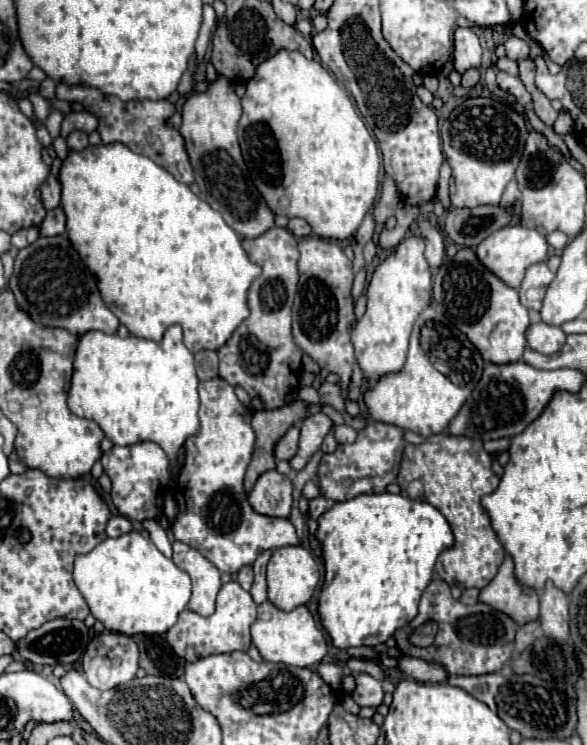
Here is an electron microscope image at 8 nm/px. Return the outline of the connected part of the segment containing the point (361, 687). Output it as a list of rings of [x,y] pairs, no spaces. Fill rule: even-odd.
[[[356,675],[356,689],[352,693],[352,699],[360,707],[380,707],[384,701],[384,689],[382,683],[370,675]]]

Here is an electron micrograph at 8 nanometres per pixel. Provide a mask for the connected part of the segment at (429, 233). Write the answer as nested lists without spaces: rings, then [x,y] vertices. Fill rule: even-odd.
[[[420,219],[418,229],[420,229],[420,233],[422,233],[424,241],[426,241],[430,267],[440,267],[442,257],[444,257],[444,235],[428,219]]]

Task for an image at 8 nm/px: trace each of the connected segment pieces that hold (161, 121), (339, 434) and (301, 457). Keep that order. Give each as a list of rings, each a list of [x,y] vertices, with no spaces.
[[[60,83],[56,87],[56,97],[66,101],[80,101],[82,107],[98,117],[98,133],[102,137],[102,143],[124,143],[134,153],[150,157],[154,163],[164,167],[168,173],[172,173],[180,183],[190,185],[194,181],[194,171],[190,165],[190,159],[186,155],[186,145],[176,127],[172,127],[168,121],[174,115],[176,107],[170,101],[120,101],[114,95],[106,95],[98,89],[88,89],[80,85],[64,85]]]
[[[336,425],[336,441],[338,443],[354,443],[356,439],[356,429],[352,429],[350,425]]]
[[[319,412],[302,421],[300,429],[300,443],[298,443],[298,453],[294,459],[290,459],[290,467],[294,471],[304,469],[304,465],[310,461],[310,457],[320,449],[326,433],[334,426],[333,421],[324,413]]]

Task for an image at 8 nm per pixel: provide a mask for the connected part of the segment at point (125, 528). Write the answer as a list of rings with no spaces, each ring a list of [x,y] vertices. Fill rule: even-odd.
[[[114,515],[106,525],[108,537],[118,537],[118,535],[124,535],[124,533],[130,533],[130,531],[132,531],[132,523],[124,515]]]

